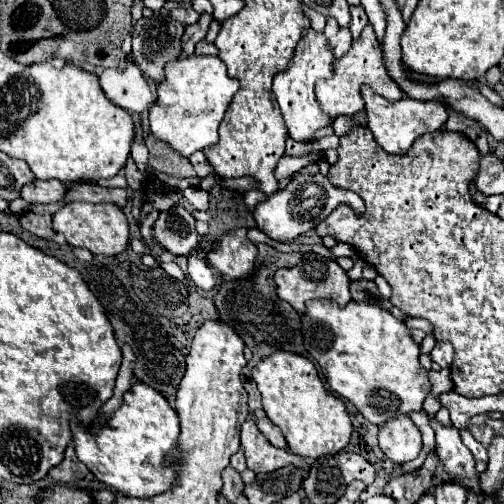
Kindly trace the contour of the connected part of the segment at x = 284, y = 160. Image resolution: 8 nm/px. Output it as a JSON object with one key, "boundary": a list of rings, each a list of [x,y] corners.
{"boundary":[[[314,150],[310,154],[304,154],[304,156],[288,156],[284,154],[280,160],[278,160],[278,166],[276,166],[276,180],[282,180],[286,176],[292,176],[296,174],[298,170],[302,170],[304,166],[308,166],[310,162],[316,162],[318,158],[322,158],[322,150]]]}

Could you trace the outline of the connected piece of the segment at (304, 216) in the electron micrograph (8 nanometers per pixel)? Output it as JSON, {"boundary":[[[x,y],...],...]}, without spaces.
{"boundary":[[[300,174],[298,178],[290,180],[284,190],[278,190],[274,192],[274,196],[268,196],[264,202],[256,204],[256,224],[268,238],[276,242],[290,242],[318,226],[332,210],[342,204],[350,206],[356,216],[364,214],[364,200],[360,200],[360,196],[356,196],[354,192],[332,186],[330,180],[322,174]]]}

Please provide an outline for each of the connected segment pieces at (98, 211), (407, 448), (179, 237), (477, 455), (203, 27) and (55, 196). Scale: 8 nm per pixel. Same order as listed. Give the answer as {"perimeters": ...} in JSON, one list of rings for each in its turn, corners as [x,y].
{"perimeters":[[[[68,202],[52,216],[54,232],[64,234],[70,246],[82,246],[92,254],[114,256],[128,248],[128,220],[116,204],[88,204],[88,202]]],[[[396,416],[380,426],[380,448],[396,464],[414,460],[422,450],[420,430],[408,416]]],[[[182,206],[160,212],[158,220],[154,222],[154,238],[164,250],[176,256],[188,256],[198,246],[192,214]]],[[[460,432],[460,438],[464,440],[464,446],[466,446],[466,448],[472,452],[472,456],[474,456],[476,462],[475,470],[478,470],[478,473],[484,472],[484,468],[487,467],[488,462],[487,449],[484,448],[478,440],[474,440],[470,432]]],[[[202,14],[196,24],[186,26],[186,32],[184,32],[184,36],[182,36],[182,52],[184,52],[184,54],[194,54],[194,46],[196,46],[200,40],[204,40],[210,22],[212,22],[212,16],[210,16],[210,14]]],[[[34,180],[32,184],[26,184],[20,192],[20,196],[26,202],[40,202],[40,204],[48,204],[48,202],[60,202],[66,194],[66,186],[60,180]]]]}

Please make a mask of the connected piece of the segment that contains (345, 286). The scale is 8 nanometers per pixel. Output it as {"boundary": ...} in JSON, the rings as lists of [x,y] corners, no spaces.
{"boundary":[[[304,254],[296,266],[280,268],[274,274],[274,282],[276,282],[276,292],[278,292],[280,300],[288,302],[296,312],[304,312],[304,304],[314,298],[330,298],[330,300],[336,300],[340,306],[346,306],[352,300],[350,298],[350,280],[348,280],[346,272],[338,266],[336,260],[320,258],[318,254]]]}

